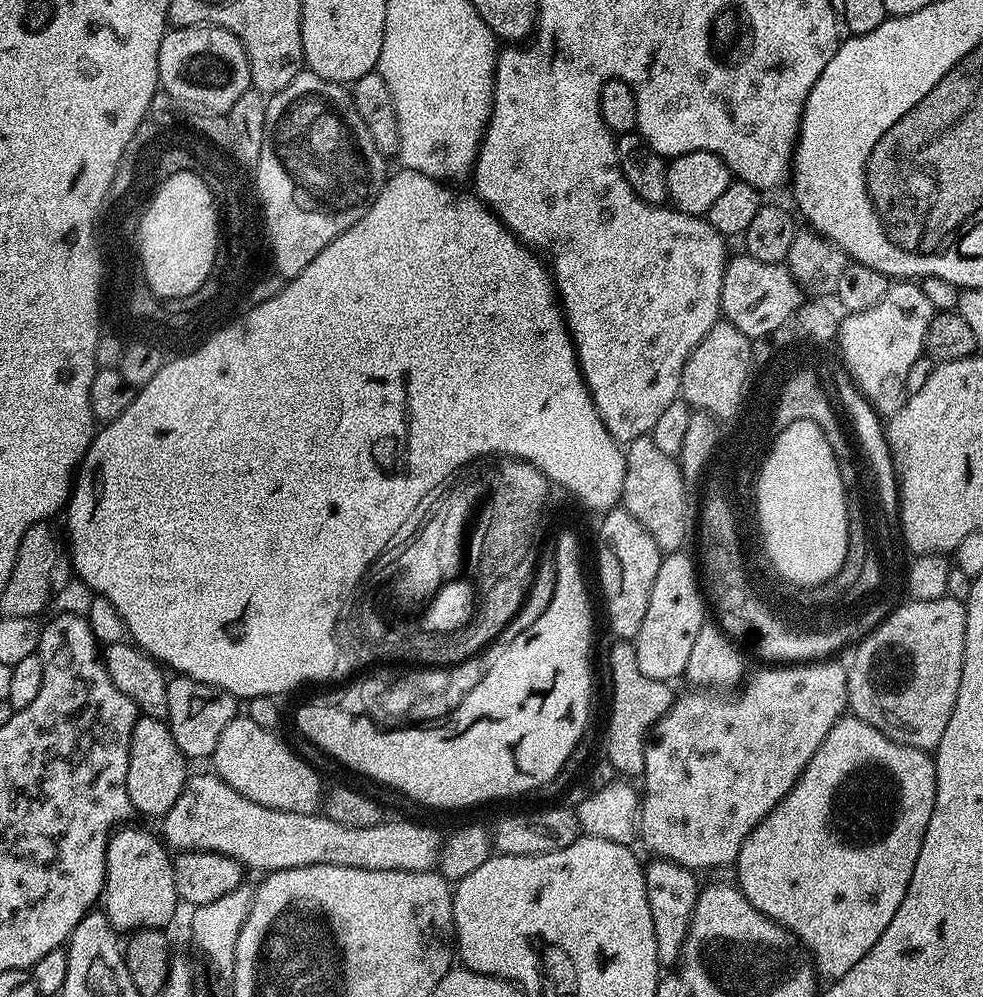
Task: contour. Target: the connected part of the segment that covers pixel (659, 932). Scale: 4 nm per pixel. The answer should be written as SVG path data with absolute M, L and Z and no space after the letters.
M652 858L649 861L646 864L644 881L648 884L650 918L654 918L654 938L658 942L658 958L661 969L672 970L680 959L680 951L688 933L696 899L700 896L701 885L696 884L697 873L693 869L683 868L680 864L659 858Z

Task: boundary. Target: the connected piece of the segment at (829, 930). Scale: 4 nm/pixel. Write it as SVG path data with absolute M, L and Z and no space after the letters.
M845 714L828 731L822 746L818 746L814 758L810 758L796 785L785 794L782 802L776 804L776 809L745 838L742 850L736 856L735 883L740 893L762 914L777 920L781 926L796 935L797 941L810 953L814 967L821 977L828 976L829 981L837 980L850 970L850 966L854 966L854 962L866 958L870 946L874 946L874 942L882 938L882 930L886 930L894 914L898 914L898 906L902 906L902 898L906 898L906 890L914 874L914 862L918 862L918 850L922 850L926 826L930 826L930 814L934 810L935 797L936 762L925 749L894 742L874 726L859 720L857 716Z

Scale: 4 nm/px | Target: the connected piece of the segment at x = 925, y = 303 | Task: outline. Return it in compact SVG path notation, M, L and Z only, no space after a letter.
M896 282L870 306L870 310L861 312L849 312L840 321L840 329L836 335L835 343L840 344L840 356L848 367L854 383L860 387L860 392L869 400L871 411L887 418L895 414L910 395L908 388L908 375L912 367L920 360L920 355L925 355L924 340L928 336L928 327L932 324L934 309L930 298L921 290L916 282Z

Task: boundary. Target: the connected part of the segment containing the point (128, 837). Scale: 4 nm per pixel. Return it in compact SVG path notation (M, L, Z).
M128 827L117 828L108 838L102 911L120 934L131 934L142 928L167 929L178 905L173 857L159 835L151 836L144 828Z

